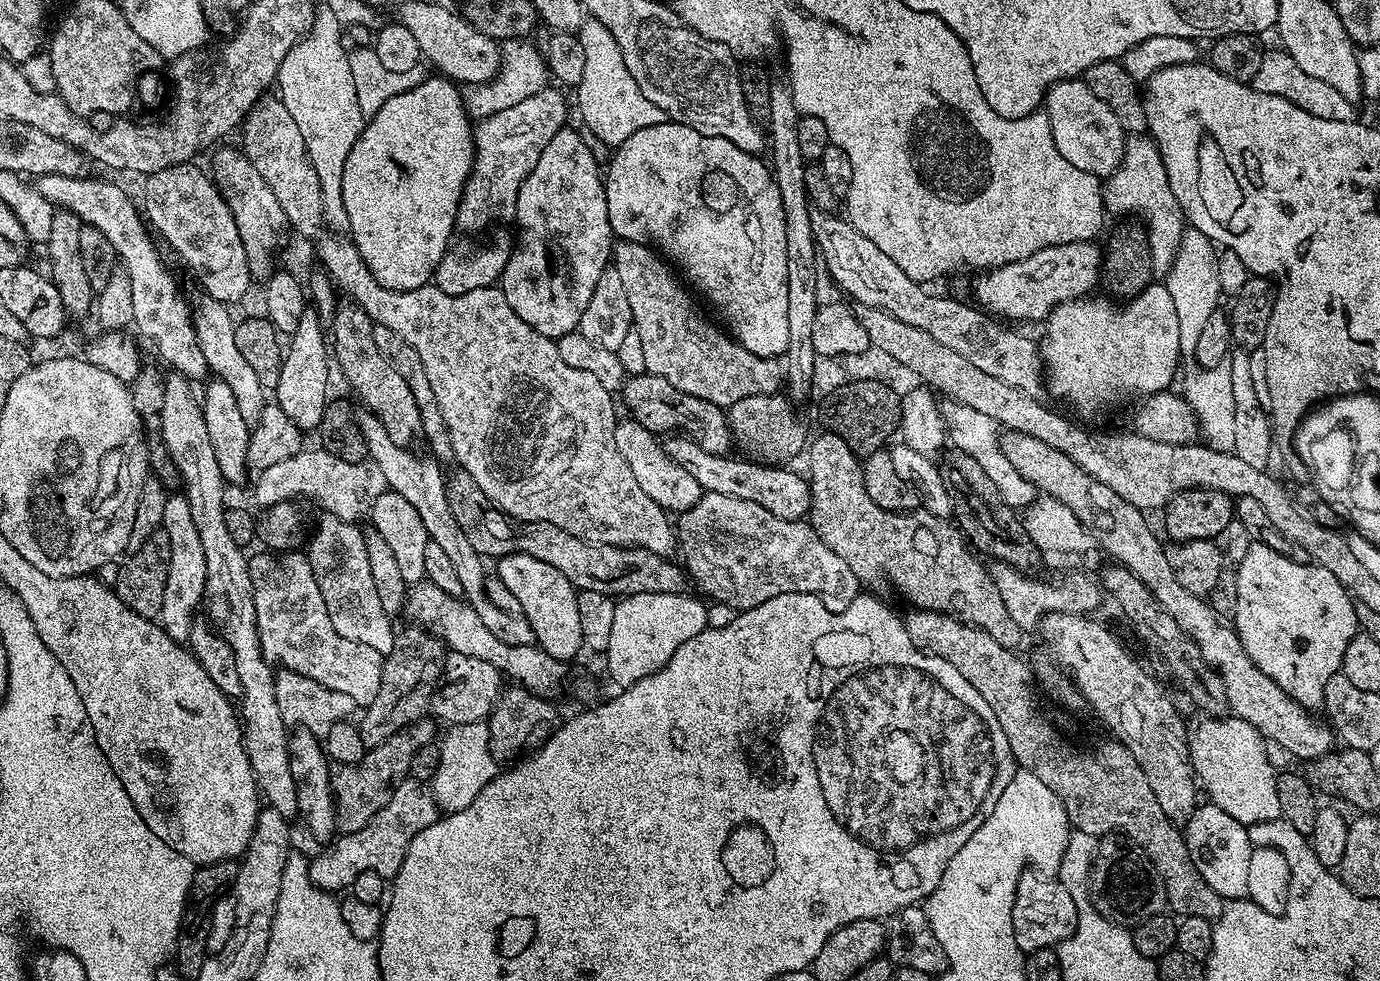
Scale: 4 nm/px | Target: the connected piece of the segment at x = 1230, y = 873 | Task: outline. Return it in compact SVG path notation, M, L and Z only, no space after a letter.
M1204 802L1186 822L1184 841L1190 850L1190 862L1194 862L1198 874L1202 874L1202 879L1214 889L1214 894L1226 902L1247 897L1249 863L1254 845L1245 824L1238 822L1238 818L1230 818L1230 814L1217 804Z

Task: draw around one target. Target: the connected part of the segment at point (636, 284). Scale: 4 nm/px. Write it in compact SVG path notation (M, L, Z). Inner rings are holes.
M617 239L612 245L610 264L615 268L618 279L622 282L626 302L630 302L634 336L635 339L640 339L640 356L648 367L645 369L651 375L666 378L670 386L678 386L678 390L686 394L694 394L694 398L706 398L706 402L714 402L725 410L742 398L750 398L758 394L768 396L771 392L781 391L781 361L771 356L750 354L750 350L743 348L723 327L715 328L700 313L699 306L692 301L693 293L683 283L680 285L676 281L677 273L649 245L639 244L633 240Z

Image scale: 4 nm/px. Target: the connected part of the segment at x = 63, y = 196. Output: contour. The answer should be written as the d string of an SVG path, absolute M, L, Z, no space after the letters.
M50 174L35 177L34 187L57 209L73 212L87 227L102 230L102 234L110 238L110 246L114 246L119 263L128 271L130 278L130 288L134 294L135 327L140 327L141 334L160 351L161 358L174 367L171 369L193 382L199 382L210 371L196 337L190 304L188 306L180 297L180 288L171 270L156 253L137 201L135 204L118 185L108 180L84 179Z

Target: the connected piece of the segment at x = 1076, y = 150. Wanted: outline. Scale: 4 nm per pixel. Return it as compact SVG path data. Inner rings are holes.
M1083 79L1060 80L1052 85L1048 95L1044 97L1042 108L1048 114L1054 146L1058 146L1058 154L1062 154L1062 158L1066 158L1070 166L1078 166L1078 170L1086 170L1101 178L1107 178L1115 172L1124 157L1125 130L1118 118L1114 118L1114 110L1110 110L1110 106L1106 106L1106 102L1102 102L1102 98L1098 98L1098 94L1094 94L1094 90L1090 90Z

